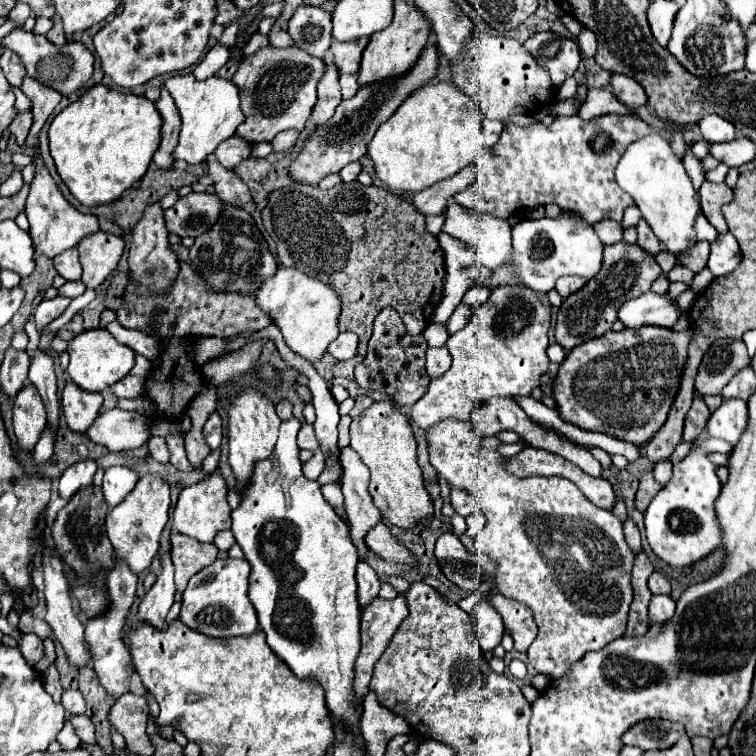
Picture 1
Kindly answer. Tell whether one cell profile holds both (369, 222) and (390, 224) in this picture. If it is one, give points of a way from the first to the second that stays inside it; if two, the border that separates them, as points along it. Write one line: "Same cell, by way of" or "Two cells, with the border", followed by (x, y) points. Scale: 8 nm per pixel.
Same cell, by way of (380, 221)

